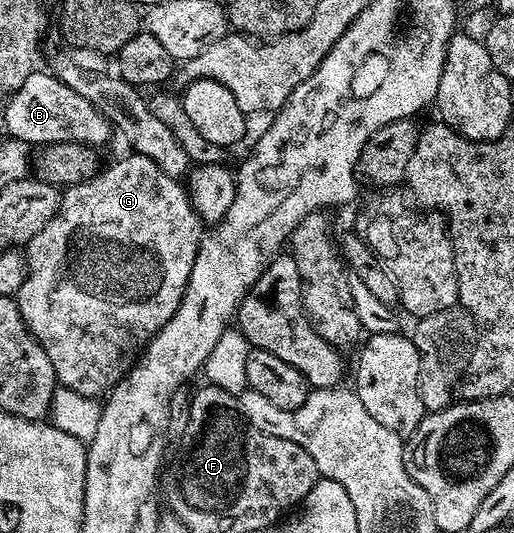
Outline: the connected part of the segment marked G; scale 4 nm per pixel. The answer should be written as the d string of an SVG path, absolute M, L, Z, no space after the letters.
M137 154L129 155L111 168L103 167L96 178L65 189L58 201L56 214L44 226L44 230L33 236L24 248L26 263L30 269L27 271L26 281L20 285L16 293L18 309L24 318L26 329L42 347L44 354L48 354L48 362L52 362L52 370L59 385L76 390L76 394L81 396L105 397L110 389L116 387L126 377L130 367L142 355L147 342L163 328L168 318L172 318L172 314L176 314L180 298L186 289L188 274L192 274L192 262L196 262L198 244L204 235L202 219L194 212L187 189L183 185L181 188L178 185L181 183L175 177L164 174L164 170L156 166L156 162Z

